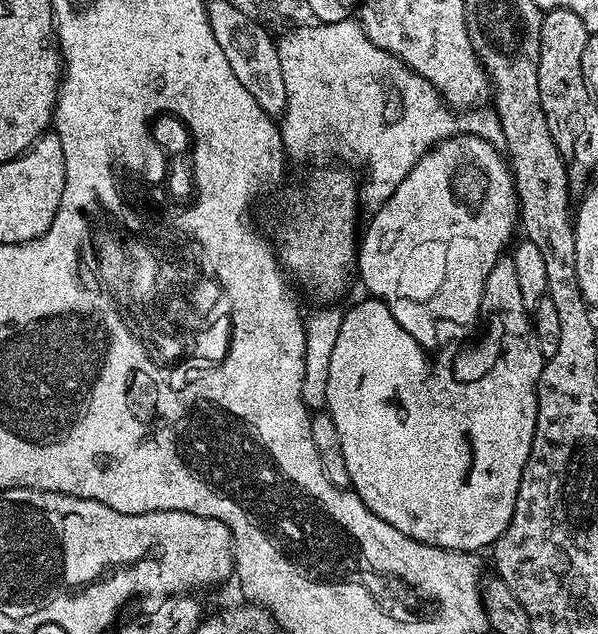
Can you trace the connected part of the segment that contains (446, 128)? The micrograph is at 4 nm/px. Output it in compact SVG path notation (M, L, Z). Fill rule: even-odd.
M349 19L338 23L322 21L317 25L297 25L289 29L284 38L276 41L286 87L286 105L279 131L280 138L284 140L287 160L304 161L312 156L328 157L331 153L341 153L344 157L364 161L364 181L362 177L358 197L368 211L382 208L386 199L398 191L398 183L410 175L416 161L447 137L469 133L487 141L497 140L498 122L493 108L457 111L449 107L440 92L429 81L422 79L422 75L375 45L360 26L359 20Z

